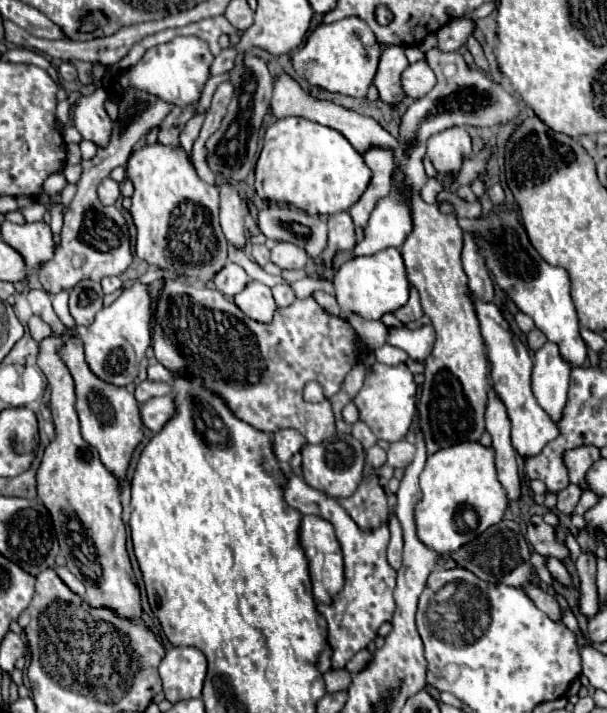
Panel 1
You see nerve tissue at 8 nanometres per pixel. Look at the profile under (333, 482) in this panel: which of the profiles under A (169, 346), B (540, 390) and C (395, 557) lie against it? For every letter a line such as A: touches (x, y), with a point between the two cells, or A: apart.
A: touches (322, 441)
B: apart
C: apart

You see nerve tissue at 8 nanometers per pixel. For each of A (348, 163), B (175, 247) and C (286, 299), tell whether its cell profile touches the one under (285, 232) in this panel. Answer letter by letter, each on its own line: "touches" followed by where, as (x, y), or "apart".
A: touches (299, 209)
B: apart
C: apart

